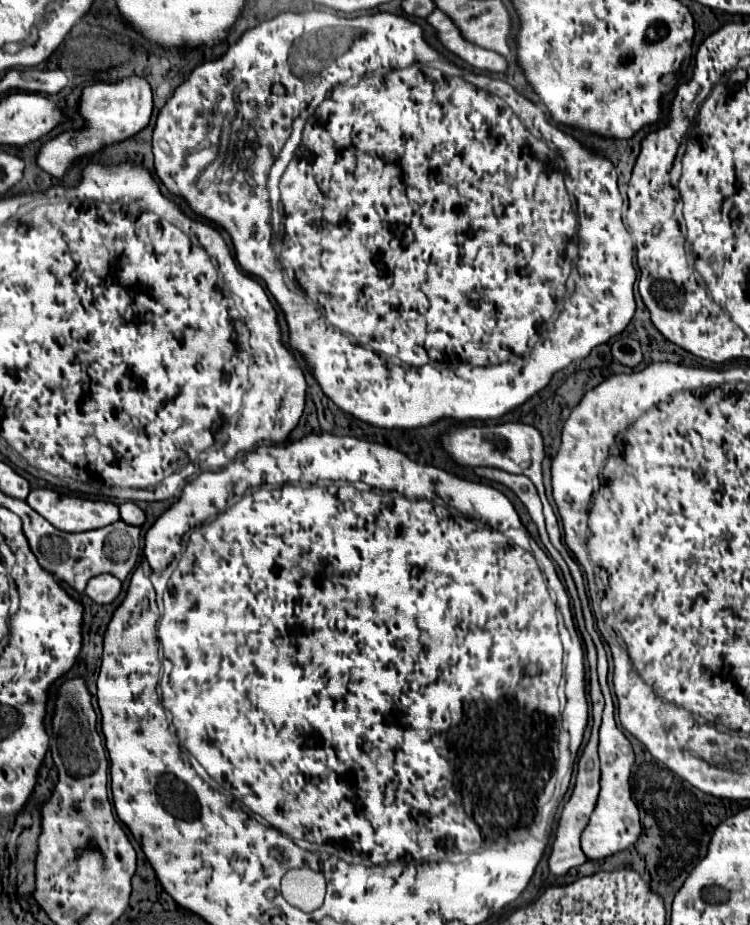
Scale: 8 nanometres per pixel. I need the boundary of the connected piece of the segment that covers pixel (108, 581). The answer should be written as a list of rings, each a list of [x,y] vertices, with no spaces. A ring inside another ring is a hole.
[[[101,574],[93,580],[89,580],[85,594],[95,602],[95,604],[111,604],[121,590],[121,582],[111,576],[111,574]]]

